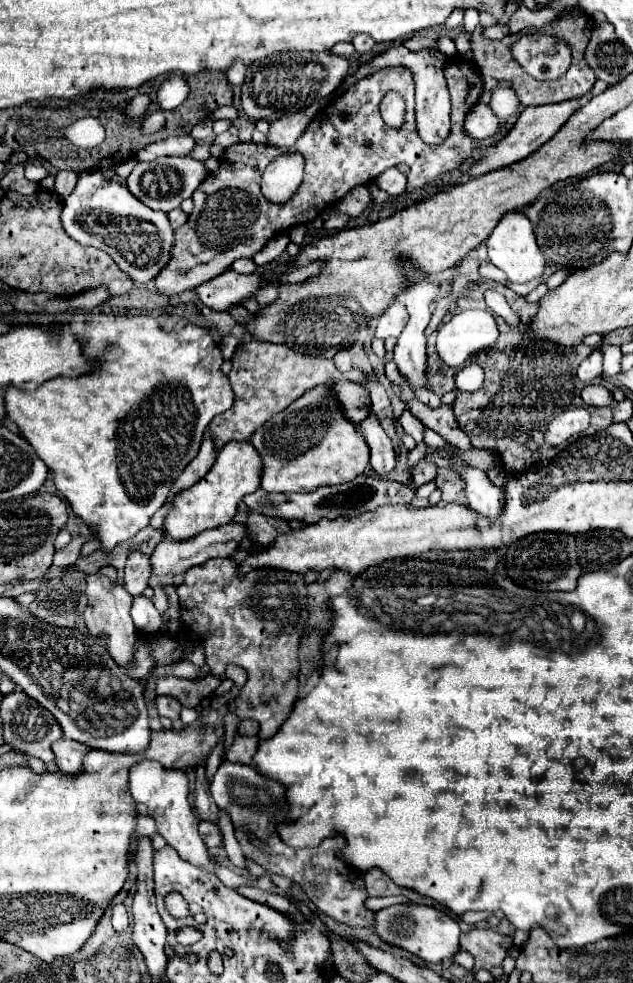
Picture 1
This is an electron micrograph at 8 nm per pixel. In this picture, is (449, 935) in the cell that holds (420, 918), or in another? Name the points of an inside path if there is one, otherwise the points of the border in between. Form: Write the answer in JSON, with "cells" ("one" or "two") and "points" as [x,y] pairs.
{"cells":"one","points":[[433,934]]}

